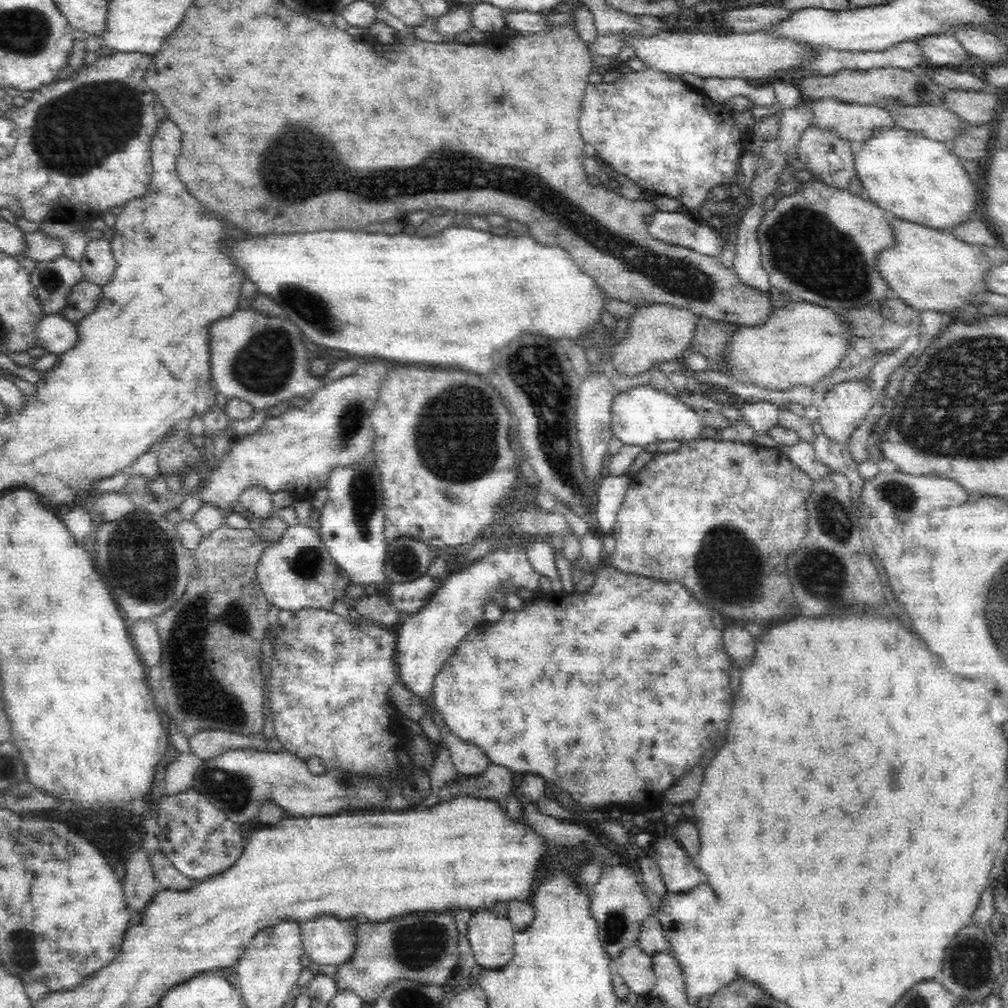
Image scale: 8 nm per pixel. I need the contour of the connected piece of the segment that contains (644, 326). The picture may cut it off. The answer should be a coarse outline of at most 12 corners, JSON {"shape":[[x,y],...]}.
{"shape":[[635,306],[611,362],[626,374],[681,361],[702,317]]}

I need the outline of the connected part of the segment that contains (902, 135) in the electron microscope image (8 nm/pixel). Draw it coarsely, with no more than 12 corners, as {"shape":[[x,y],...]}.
{"shape":[[908,129],[857,156],[868,198],[950,234],[984,198],[950,144]]}

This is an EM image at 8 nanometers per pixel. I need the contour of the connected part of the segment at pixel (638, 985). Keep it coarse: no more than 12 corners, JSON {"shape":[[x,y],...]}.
{"shape":[[637,944],[615,960],[632,998],[652,992],[652,957]]}

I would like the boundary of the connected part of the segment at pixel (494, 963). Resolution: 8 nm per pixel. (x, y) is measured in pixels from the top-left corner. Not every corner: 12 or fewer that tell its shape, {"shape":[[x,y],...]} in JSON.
{"shape":[[491,909],[472,913],[476,964],[494,970],[515,952],[515,929]]}

